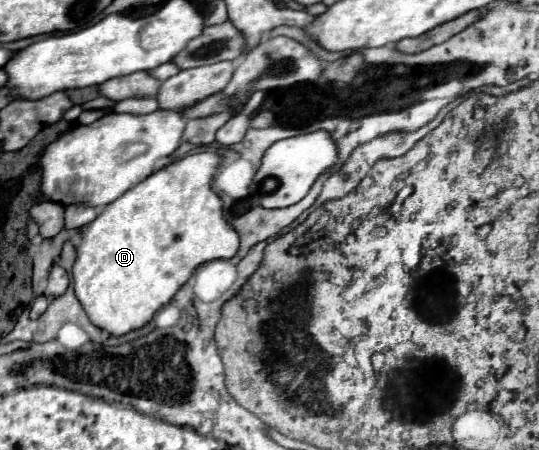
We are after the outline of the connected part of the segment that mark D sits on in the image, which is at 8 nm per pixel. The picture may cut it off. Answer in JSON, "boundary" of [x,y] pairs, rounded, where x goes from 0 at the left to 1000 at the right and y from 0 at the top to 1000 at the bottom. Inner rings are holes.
{"boundary":[[[393,338],[353,342],[315,369],[286,382],[267,404],[241,418],[215,449],[200,453],[193,471],[156,502],[152,542],[141,551],[141,582],[134,600],[137,649],[156,693],[186,733],[208,747],[230,747],[271,724],[282,702],[319,667],[356,604],[390,578],[430,573],[442,556],[442,520],[412,476],[412,444],[390,422],[390,400],[404,373],[408,351]]]}

